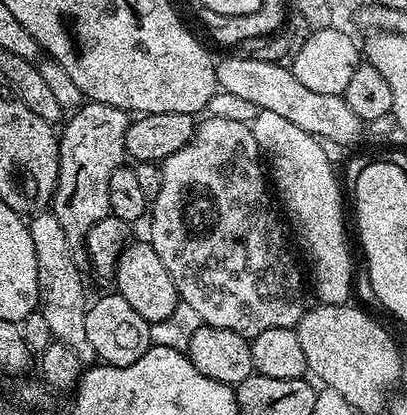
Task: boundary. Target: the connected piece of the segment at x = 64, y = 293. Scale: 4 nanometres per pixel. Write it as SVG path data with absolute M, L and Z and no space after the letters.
M50 211L36 213L30 218L29 228L33 239L33 251L37 255L37 287L39 288L38 312L45 315L49 323L49 331L54 340L65 343L79 353L85 363L96 360L93 346L89 343L85 332L85 315L89 304L89 296L83 290L81 266L75 261L76 250L65 239L65 230L57 223L55 214Z

